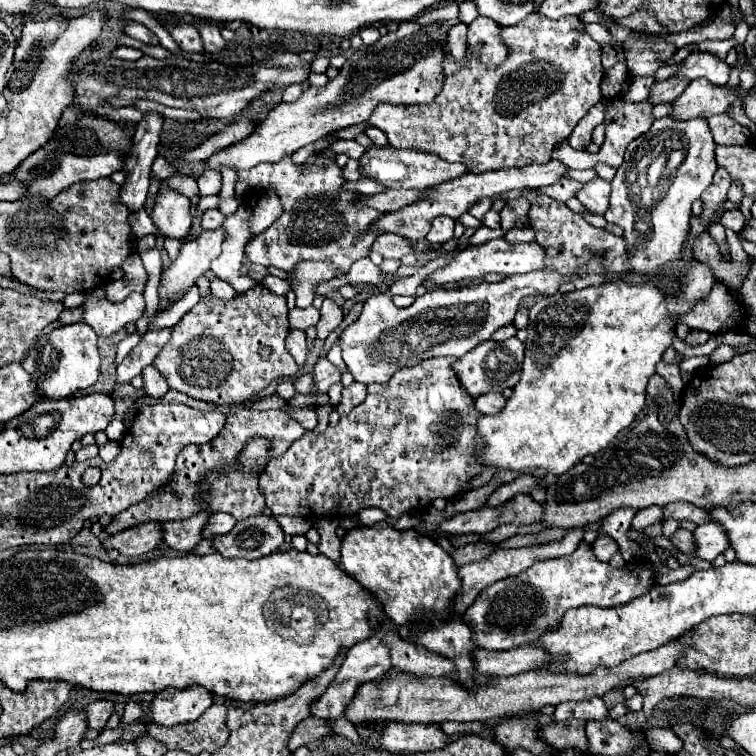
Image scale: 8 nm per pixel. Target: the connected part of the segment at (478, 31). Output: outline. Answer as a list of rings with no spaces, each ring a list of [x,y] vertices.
[[[478,16],[468,26],[468,48],[488,66],[496,66],[508,56],[508,48],[500,42],[500,26],[484,16]]]

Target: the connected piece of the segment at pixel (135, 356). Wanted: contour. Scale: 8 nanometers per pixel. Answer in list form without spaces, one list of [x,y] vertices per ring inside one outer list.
[[[170,328],[150,330],[146,336],[138,342],[138,346],[132,348],[132,352],[124,358],[124,362],[118,366],[118,382],[130,383],[133,378],[140,376],[142,370],[154,362],[154,358],[160,354],[164,344],[170,338]]]

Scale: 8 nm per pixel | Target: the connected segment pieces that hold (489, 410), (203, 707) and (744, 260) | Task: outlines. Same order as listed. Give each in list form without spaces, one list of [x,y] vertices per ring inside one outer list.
[[[490,392],[486,396],[478,396],[476,398],[476,408],[482,412],[482,414],[494,414],[494,412],[500,412],[506,404],[506,398],[498,392]]]
[[[200,686],[186,690],[168,688],[154,696],[148,712],[148,722],[158,726],[176,726],[198,720],[214,704],[214,694]]]
[[[726,230],[726,240],[728,240],[728,252],[730,252],[732,262],[736,262],[736,264],[750,264],[748,254],[742,250],[738,234],[732,232],[732,230]]]

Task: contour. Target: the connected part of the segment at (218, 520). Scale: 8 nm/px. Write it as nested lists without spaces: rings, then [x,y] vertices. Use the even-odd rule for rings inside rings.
[[[214,514],[212,520],[208,520],[208,524],[204,526],[202,538],[210,538],[210,536],[218,536],[218,534],[226,534],[234,528],[236,520],[228,514]]]

